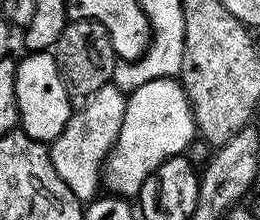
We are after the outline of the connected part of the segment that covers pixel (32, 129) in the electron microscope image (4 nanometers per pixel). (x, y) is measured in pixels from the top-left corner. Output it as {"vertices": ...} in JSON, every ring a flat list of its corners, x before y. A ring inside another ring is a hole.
{"vertices":[[27,52,24,58,18,59,17,68,17,112,19,113,19,126,22,133,29,135,38,142,52,143,61,132,65,132,65,124,69,124,73,113,73,95,67,89,65,80,57,68,57,60,51,52]]}

